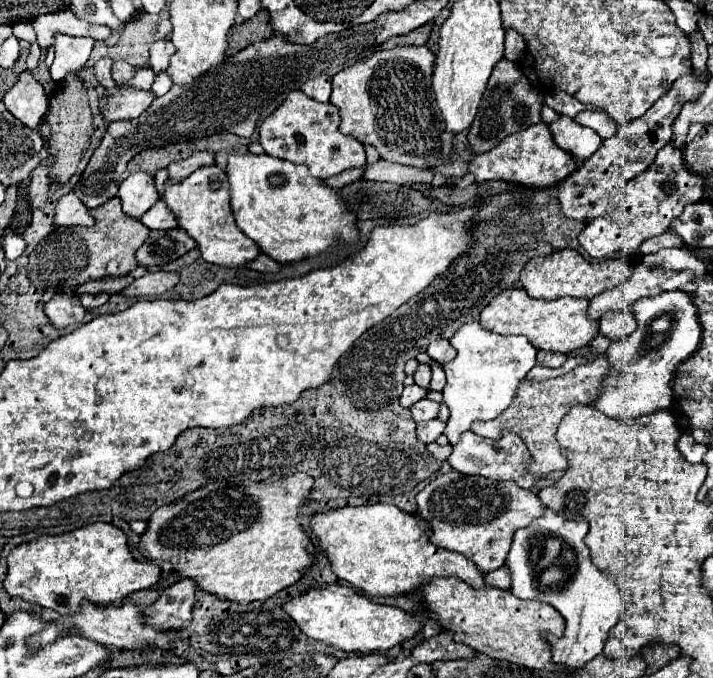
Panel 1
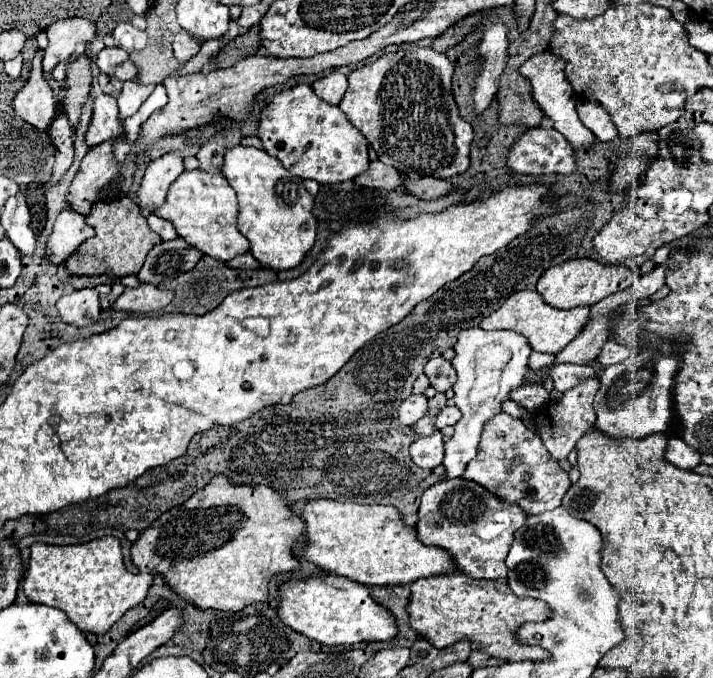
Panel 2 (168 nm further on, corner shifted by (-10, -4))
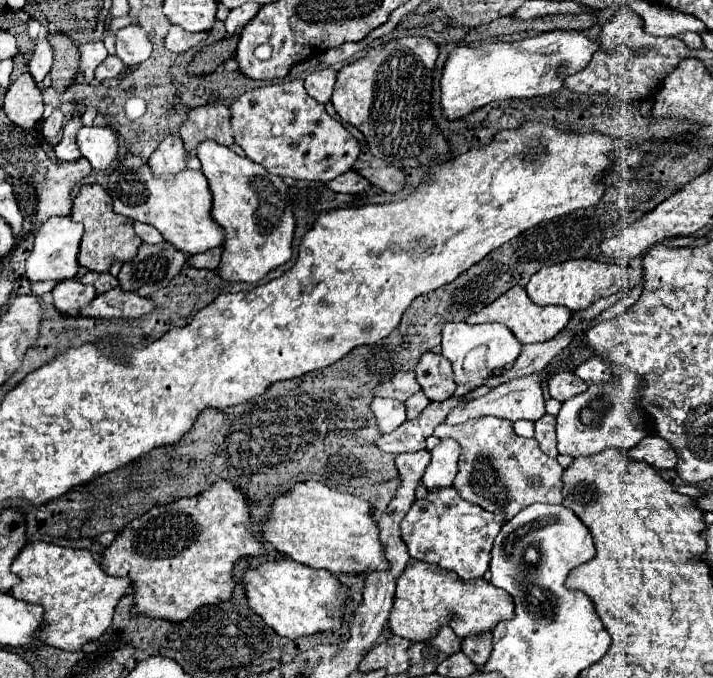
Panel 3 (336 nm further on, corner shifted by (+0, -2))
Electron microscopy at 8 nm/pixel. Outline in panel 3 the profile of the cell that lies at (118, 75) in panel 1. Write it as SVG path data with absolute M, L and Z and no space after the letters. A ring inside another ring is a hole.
M109 55L109 57L101 63L101 67L97 67L95 79L97 79L97 81L103 81L103 79L109 79L109 77L117 77L117 75L123 73L123 69L125 69L123 61L121 61L117 55Z

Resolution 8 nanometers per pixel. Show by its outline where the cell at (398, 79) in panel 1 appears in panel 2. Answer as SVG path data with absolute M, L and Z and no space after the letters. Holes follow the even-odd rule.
M411 47L407 51L387 53L375 63L363 65L347 75L349 89L343 95L339 109L363 133L369 145L377 151L379 161L405 173L407 177L439 177L449 179L461 175L469 167L469 145L473 139L471 125L461 119L459 107L451 91L453 63L431 47Z

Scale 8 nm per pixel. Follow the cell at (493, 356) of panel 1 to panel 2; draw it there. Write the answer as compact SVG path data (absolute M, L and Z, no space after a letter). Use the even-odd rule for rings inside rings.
M481 327L465 329L459 333L455 343L453 367L457 371L457 381L453 385L455 405L461 409L463 417L455 425L453 437L445 443L445 475L447 479L461 477L465 465L477 455L479 437L491 417L501 413L501 403L509 399L509 393L525 383L529 373L529 341L515 331L483 331Z

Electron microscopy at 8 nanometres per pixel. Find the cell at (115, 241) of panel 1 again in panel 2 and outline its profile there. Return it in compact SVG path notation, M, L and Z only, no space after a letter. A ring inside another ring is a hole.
M129 197L93 205L91 213L87 215L87 223L95 229L95 237L83 241L83 245L79 245L79 249L71 253L71 257L67 257L67 261L63 263L71 277L109 275L119 279L125 275L137 275L149 249L161 243L161 237L149 229L139 205Z

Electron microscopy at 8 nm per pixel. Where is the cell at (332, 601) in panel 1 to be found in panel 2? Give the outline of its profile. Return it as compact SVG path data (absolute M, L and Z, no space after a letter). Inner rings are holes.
M319 575L303 581L287 581L279 589L279 619L297 633L319 641L321 645L357 645L375 641L393 641L399 633L395 615L375 603L369 589L339 575Z

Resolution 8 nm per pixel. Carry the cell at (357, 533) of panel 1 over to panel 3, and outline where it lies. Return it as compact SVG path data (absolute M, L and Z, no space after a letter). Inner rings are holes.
M319 481L297 483L281 493L271 509L267 521L261 525L265 541L297 563L327 569L331 573L365 573L383 571L389 567L379 543L379 529L371 515L371 505L351 493L327 487Z

